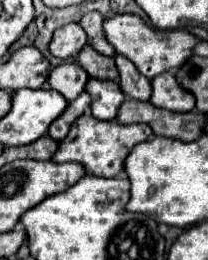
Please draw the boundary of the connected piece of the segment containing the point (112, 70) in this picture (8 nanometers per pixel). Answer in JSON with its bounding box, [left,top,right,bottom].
[75,45,119,81]

